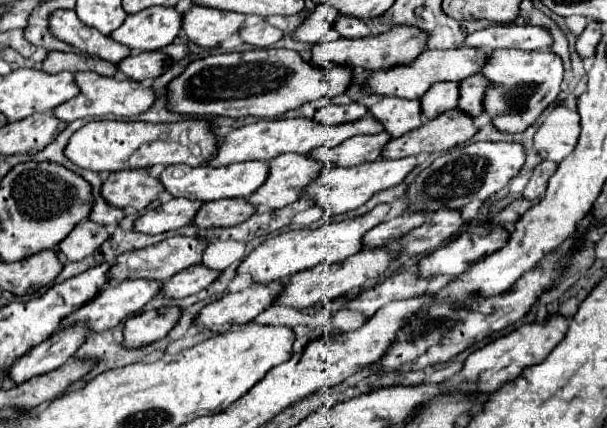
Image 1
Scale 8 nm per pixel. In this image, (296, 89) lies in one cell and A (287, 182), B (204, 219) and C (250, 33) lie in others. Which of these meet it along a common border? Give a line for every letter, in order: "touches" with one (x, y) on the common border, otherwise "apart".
A: apart
B: apart
C: touches (264, 47)

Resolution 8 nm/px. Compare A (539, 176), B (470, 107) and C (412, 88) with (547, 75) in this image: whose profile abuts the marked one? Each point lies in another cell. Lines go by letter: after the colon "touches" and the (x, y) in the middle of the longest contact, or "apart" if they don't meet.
A: apart
B: touches (486, 89)
C: touches (485, 62)

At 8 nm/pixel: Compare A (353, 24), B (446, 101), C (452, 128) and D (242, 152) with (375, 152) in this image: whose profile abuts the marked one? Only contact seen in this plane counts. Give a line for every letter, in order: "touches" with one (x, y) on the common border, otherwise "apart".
A: apart
B: apart
C: touches (384, 148)
D: touches (345, 140)

